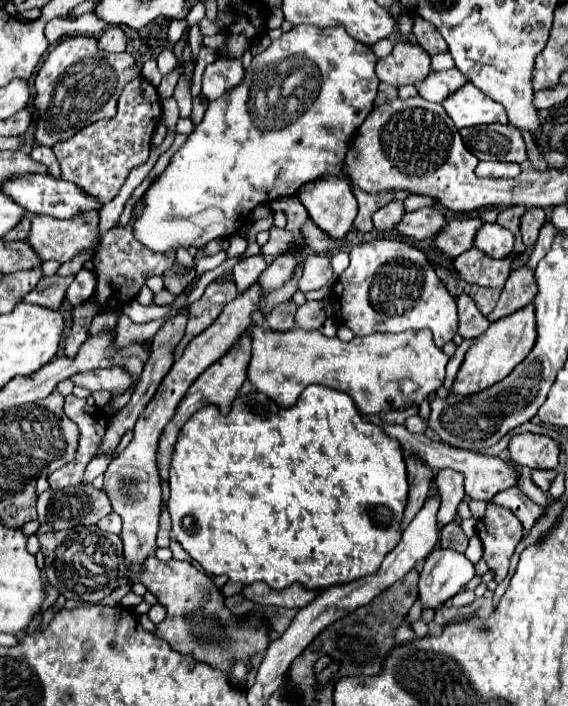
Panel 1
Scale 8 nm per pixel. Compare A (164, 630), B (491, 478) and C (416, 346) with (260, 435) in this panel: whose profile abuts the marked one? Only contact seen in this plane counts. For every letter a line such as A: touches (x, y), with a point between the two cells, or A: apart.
A: touches (206, 572)
B: touches (392, 438)
C: touches (304, 389)

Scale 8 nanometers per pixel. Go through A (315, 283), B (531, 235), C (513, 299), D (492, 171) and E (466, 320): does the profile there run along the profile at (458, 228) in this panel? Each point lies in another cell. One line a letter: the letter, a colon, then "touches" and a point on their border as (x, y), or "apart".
A: apart
B: apart
C: apart
D: apart
E: apart

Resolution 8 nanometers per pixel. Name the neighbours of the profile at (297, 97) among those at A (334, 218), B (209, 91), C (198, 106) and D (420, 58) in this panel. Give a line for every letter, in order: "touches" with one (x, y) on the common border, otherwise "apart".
A: touches (318, 178)
B: touches (229, 88)
C: touches (203, 115)
D: touches (376, 73)

